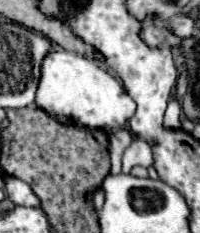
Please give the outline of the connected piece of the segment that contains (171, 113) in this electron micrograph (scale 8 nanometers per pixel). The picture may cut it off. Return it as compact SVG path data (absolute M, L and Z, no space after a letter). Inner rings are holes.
M172 98L171 102L168 103L163 125L171 129L180 129L180 115L182 113L182 107L179 101L175 98Z

